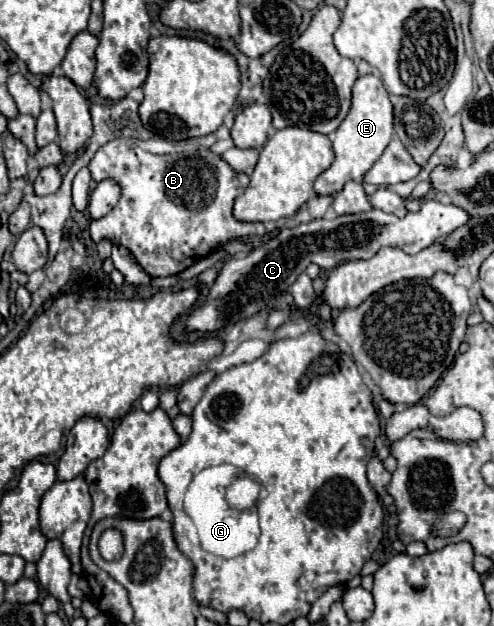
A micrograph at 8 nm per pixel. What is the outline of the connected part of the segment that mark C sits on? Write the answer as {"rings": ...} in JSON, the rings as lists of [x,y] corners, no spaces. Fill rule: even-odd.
{"rings":[[[424,200],[418,212],[408,212],[404,218],[394,214],[386,214],[382,210],[368,210],[364,214],[348,214],[332,220],[320,218],[306,224],[298,224],[296,228],[282,228],[274,238],[268,238],[258,248],[254,248],[248,256],[230,258],[218,270],[214,284],[210,286],[210,294],[206,300],[190,310],[184,320],[184,330],[188,334],[220,334],[228,324],[238,324],[262,310],[268,314],[276,306],[284,306],[284,292],[294,284],[298,274],[302,274],[310,262],[318,264],[324,270],[338,266],[348,260],[364,260],[372,258],[380,248],[394,246],[414,256],[420,250],[428,248],[432,242],[452,234],[458,226],[466,224],[468,214],[454,206],[444,204],[440,200]]]}

